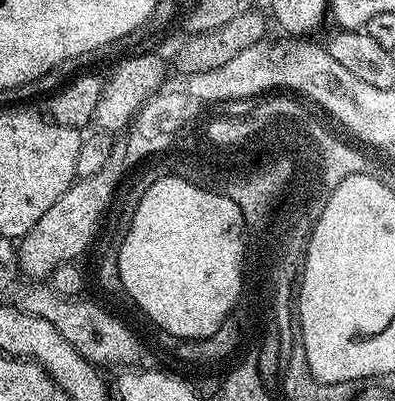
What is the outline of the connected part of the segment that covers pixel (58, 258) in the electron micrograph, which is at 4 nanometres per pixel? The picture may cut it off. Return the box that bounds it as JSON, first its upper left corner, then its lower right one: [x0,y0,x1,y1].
[18,142,128,282]

